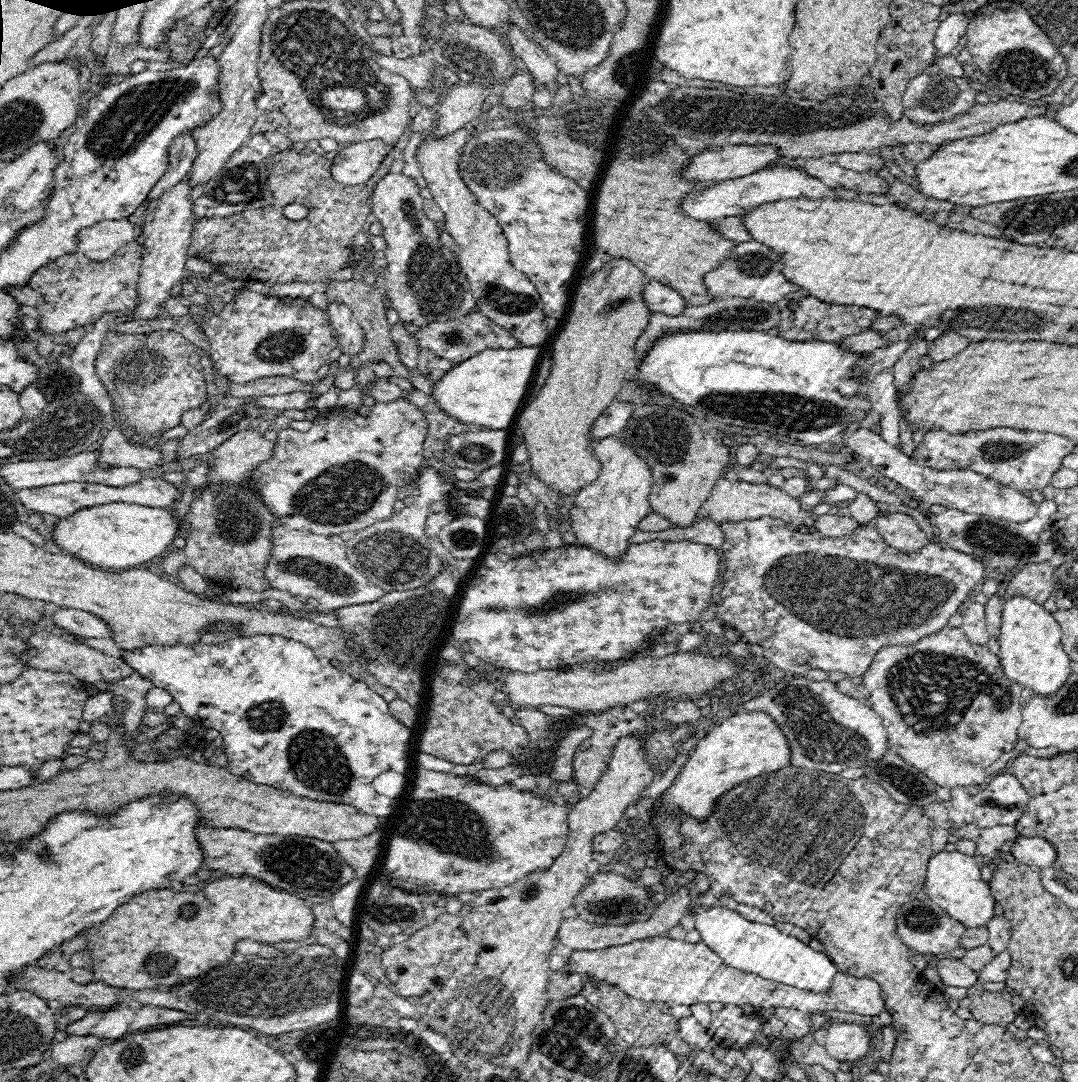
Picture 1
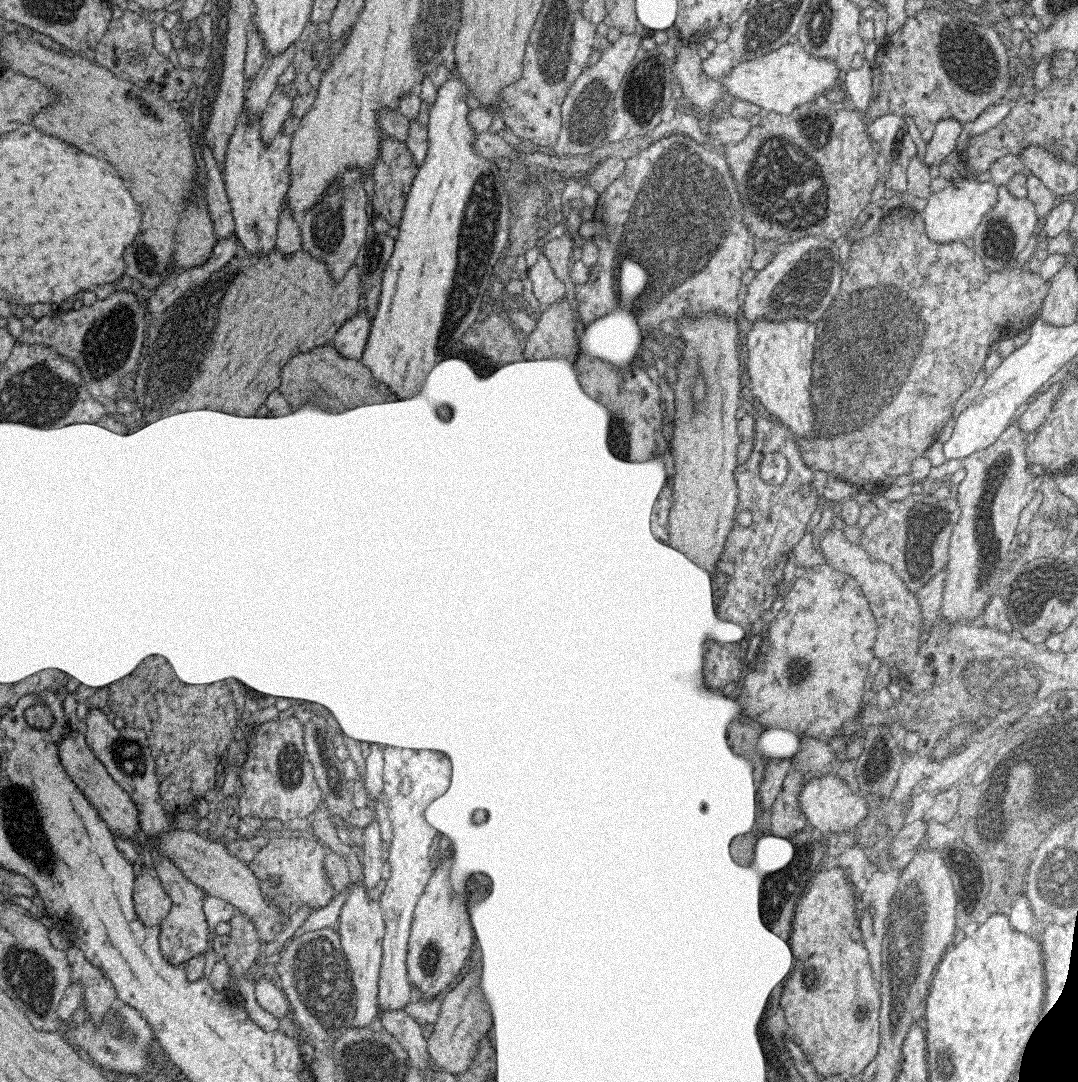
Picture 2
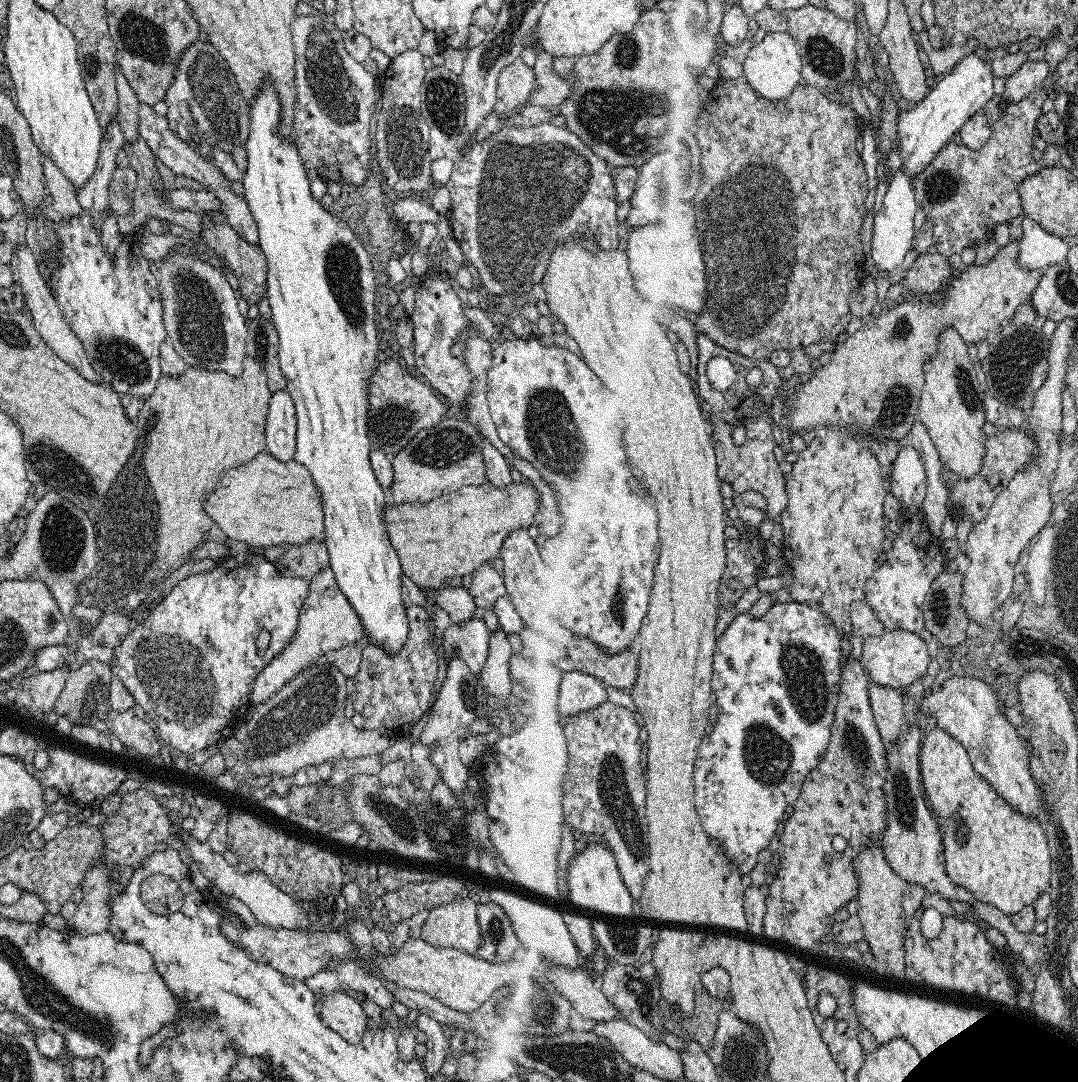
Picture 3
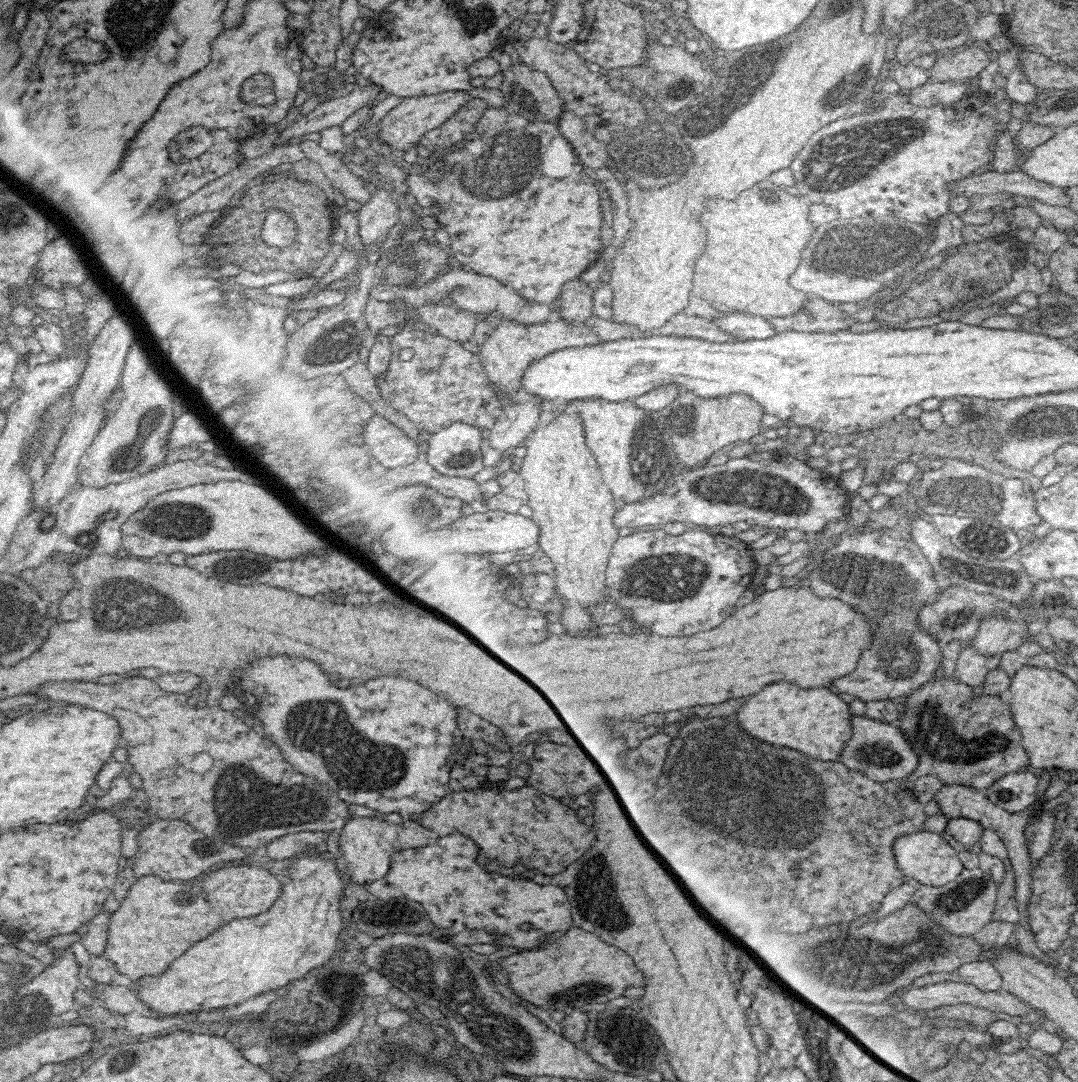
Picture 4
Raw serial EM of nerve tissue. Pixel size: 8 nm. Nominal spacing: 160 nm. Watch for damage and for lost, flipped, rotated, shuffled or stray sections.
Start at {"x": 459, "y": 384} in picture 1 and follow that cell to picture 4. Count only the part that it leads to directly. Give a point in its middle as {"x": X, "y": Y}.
{"x": 846, "y": 382}

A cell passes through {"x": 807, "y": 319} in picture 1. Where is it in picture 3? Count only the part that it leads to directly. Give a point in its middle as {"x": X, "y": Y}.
{"x": 249, "y": 263}

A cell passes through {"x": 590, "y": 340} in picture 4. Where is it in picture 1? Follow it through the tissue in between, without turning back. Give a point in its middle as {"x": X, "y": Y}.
{"x": 507, "y": 297}

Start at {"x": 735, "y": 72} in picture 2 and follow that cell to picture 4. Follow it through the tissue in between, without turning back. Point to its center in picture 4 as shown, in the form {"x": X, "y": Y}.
{"x": 1057, "y": 729}

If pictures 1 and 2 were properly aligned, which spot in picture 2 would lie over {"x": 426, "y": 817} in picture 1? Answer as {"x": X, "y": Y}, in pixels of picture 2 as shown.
{"x": 793, "y": 695}

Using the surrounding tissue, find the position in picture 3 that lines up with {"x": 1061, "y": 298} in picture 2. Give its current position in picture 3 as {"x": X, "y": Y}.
{"x": 912, "y": 94}

